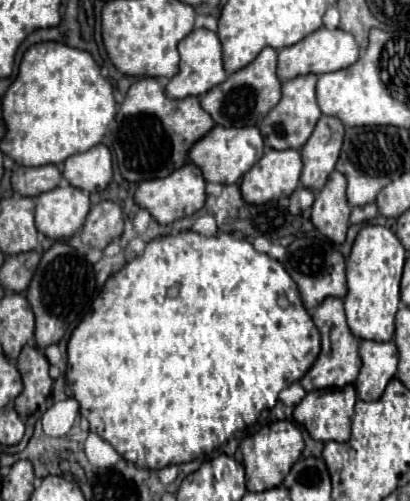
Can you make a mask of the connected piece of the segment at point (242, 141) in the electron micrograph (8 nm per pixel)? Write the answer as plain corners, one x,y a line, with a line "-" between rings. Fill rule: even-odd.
215,126
211,132
207,132
201,140
197,140
189,150
189,160
201,168
203,178
207,182
217,184
235,184
261,156
263,156
263,140
255,126
243,126
243,128
225,128

